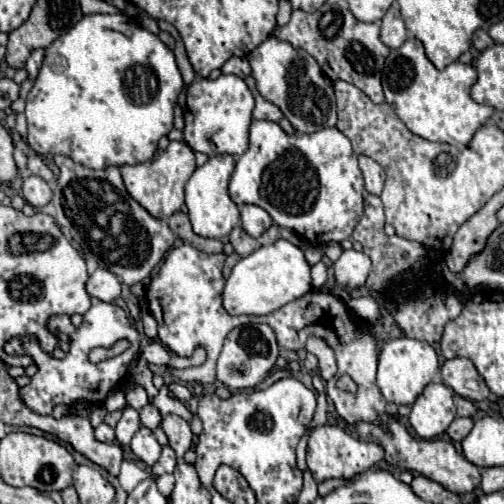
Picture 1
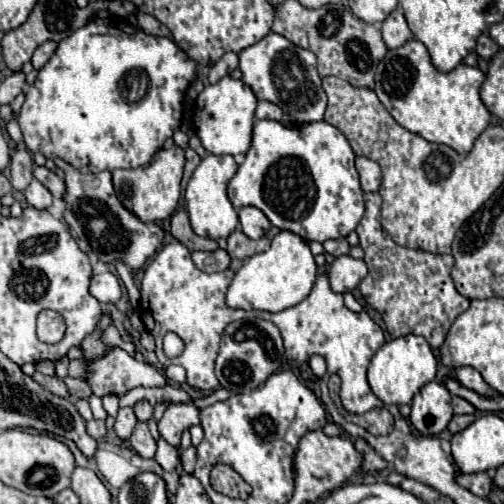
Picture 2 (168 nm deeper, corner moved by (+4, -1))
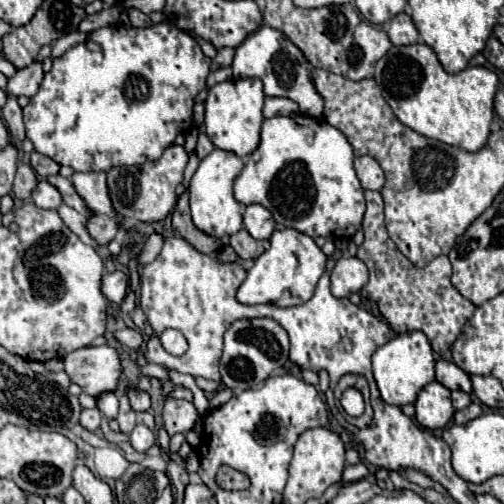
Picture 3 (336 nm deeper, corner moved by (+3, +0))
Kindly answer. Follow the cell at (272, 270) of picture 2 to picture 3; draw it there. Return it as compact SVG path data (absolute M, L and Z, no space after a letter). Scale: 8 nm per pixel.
M277 229L271 235L271 247L247 271L247 279L237 291L237 299L247 305L269 303L277 307L293 307L311 299L319 277L327 265L327 255L317 243L297 229Z

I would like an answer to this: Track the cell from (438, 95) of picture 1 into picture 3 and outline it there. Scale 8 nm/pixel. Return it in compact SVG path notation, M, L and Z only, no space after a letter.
M419 41L409 47L391 47L375 65L375 81L379 83L383 97L393 109L395 117L413 131L471 153L479 151L487 143L491 131L489 127L493 121L493 99L499 87L497 75L487 67L467 67L461 73L451 75L441 67L435 51L423 41Z

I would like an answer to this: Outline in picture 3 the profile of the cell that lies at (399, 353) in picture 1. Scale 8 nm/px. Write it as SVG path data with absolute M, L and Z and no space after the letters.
M411 331L393 337L373 353L373 375L383 401L397 407L405 403L415 403L421 387L435 379L435 357L429 339L421 331Z

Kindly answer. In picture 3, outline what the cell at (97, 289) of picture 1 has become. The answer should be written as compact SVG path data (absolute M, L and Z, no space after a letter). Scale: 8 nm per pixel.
M115 271L115 273L105 273L103 275L101 291L111 303L121 305L125 295L127 295L127 289L129 289L129 277L123 271Z

